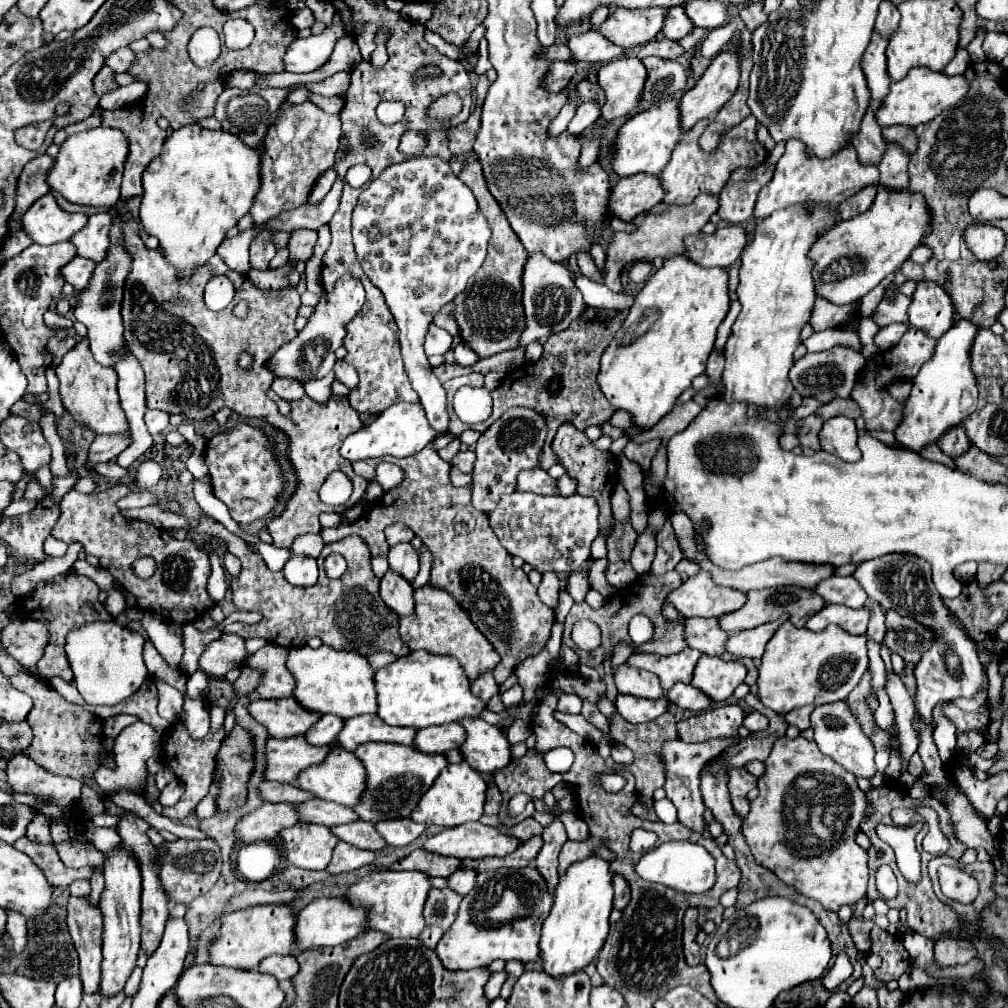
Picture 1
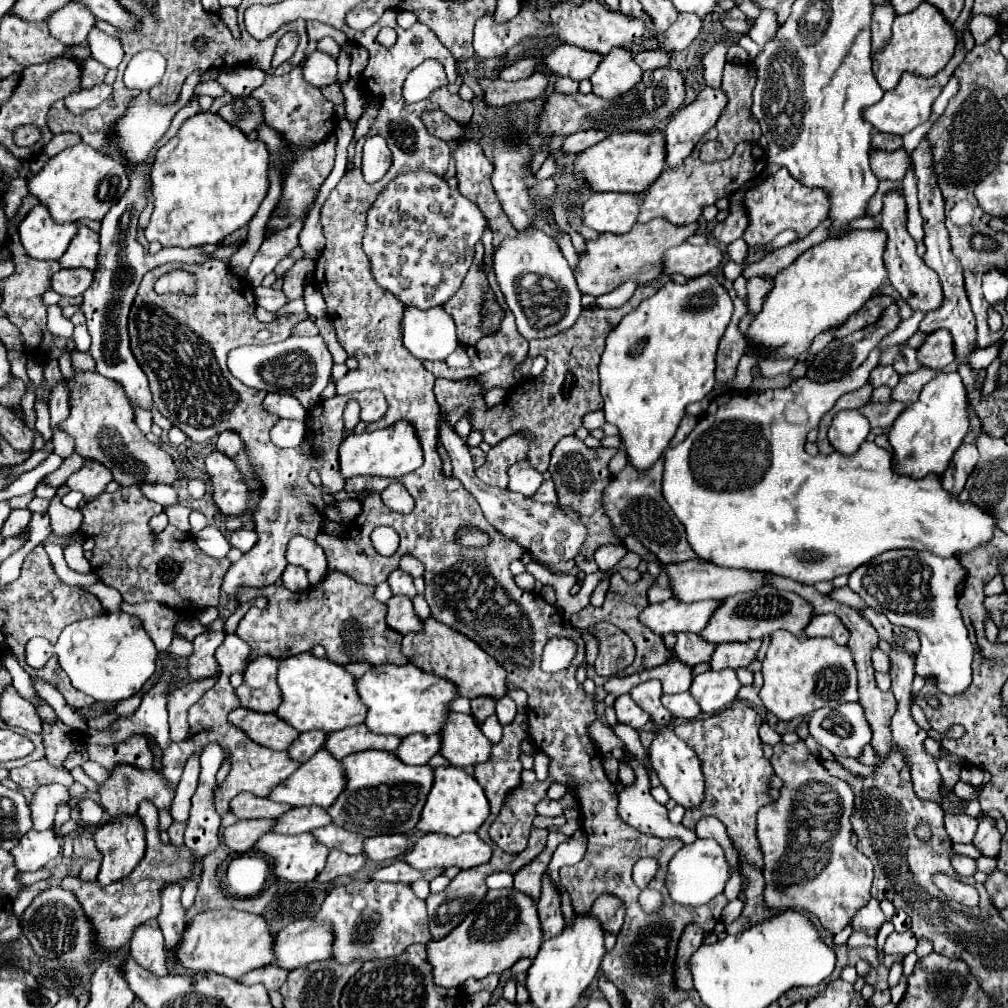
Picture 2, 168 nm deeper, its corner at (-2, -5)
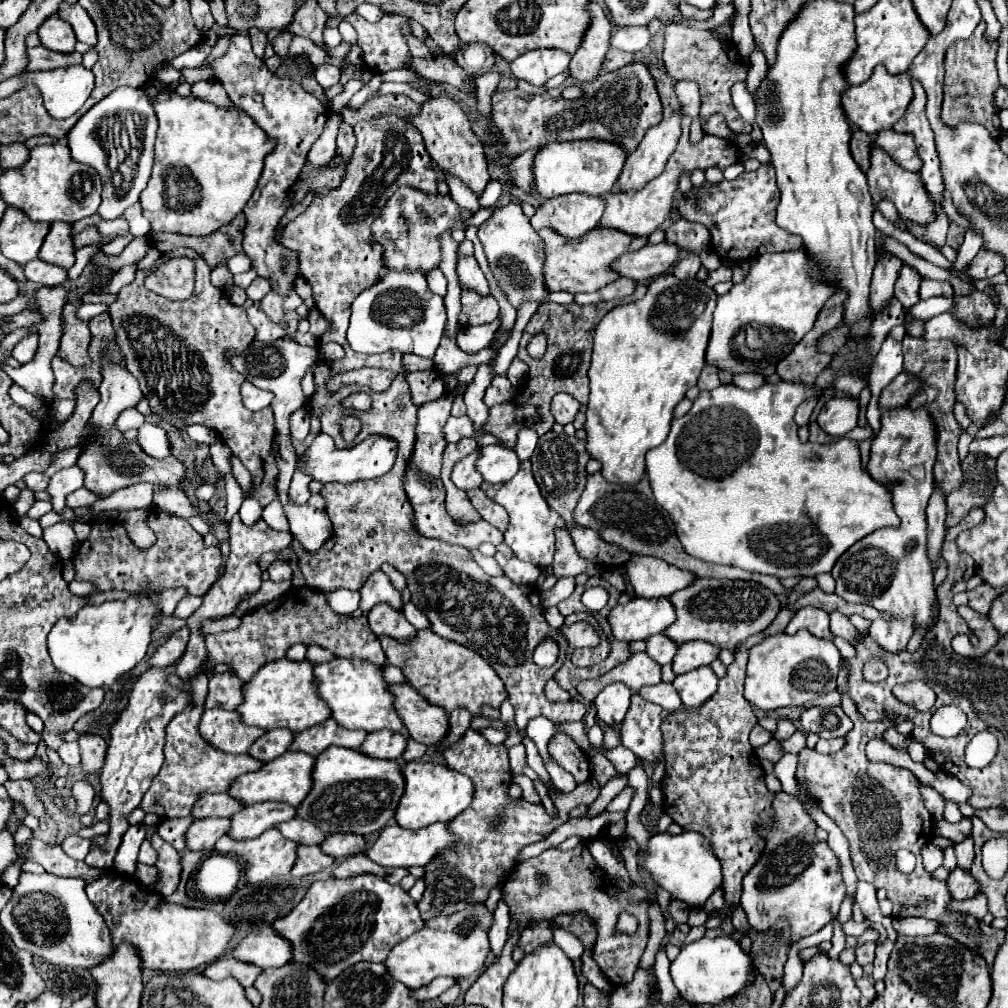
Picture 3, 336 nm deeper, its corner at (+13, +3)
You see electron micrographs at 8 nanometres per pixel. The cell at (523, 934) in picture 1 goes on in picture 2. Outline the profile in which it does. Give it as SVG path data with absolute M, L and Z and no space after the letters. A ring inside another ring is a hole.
M515 888L511 890L489 890L483 902L443 940L431 940L427 944L427 962L431 964L431 974L435 980L435 986L441 988L457 988L461 986L467 978L485 978L489 974L501 974L509 970L517 960L521 958L533 958L539 948L541 948L541 926L539 926L539 916L537 916L537 906L535 902L527 896L517 892ZM509 910L515 910L515 920L509 922L507 914Z

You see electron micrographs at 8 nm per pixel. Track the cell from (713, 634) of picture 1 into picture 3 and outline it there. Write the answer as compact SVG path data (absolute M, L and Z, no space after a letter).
M660 634L660 636L650 636L646 640L646 652L652 656L652 660L656 660L658 664L670 664L678 652L678 644L674 640L670 640L668 636Z

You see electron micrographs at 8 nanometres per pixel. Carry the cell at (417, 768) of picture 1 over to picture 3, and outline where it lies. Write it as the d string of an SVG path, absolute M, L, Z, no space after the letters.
M326 748L314 766L314 786L310 796L300 804L298 816L310 820L326 834L378 832L394 818L400 798L404 794L402 766L396 760L380 760L364 756L352 748Z

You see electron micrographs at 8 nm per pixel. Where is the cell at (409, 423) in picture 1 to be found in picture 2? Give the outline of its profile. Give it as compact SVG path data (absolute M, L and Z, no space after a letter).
M405 420L371 434L347 434L339 446L339 472L345 480L355 476L401 478L423 464L423 450L413 426Z

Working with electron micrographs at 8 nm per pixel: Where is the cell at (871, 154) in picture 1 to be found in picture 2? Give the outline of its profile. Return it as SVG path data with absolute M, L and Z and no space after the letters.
M905 148L893 152L871 152L871 168L879 180L903 180L911 168L911 158Z

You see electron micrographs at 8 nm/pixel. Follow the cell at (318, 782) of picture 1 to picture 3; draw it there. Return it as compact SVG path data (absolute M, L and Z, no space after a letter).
M286 752L280 758L268 762L264 768L260 768L258 772L250 772L240 776L232 788L230 794L238 800L242 800L244 804L258 804L258 802L268 802L268 800L276 800L276 802L288 802L292 806L298 806L300 802L304 802L304 798L308 796L310 788L312 788L312 770L314 770L316 758L308 756L304 752Z

